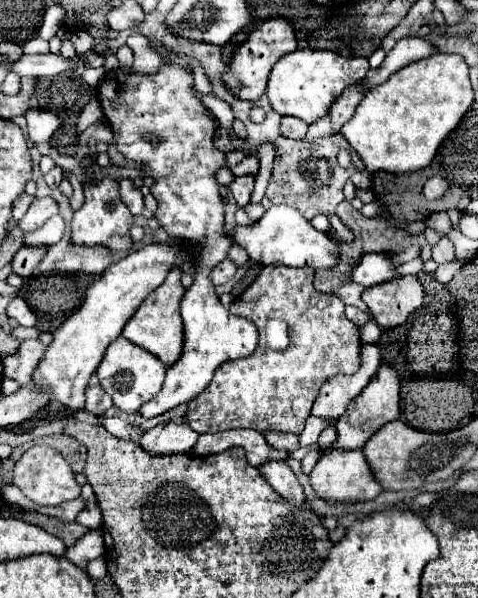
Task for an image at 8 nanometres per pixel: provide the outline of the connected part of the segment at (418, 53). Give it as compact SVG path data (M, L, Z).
M421 38L399 40L397 46L385 56L383 64L379 68L375 68L375 70L369 70L367 76L359 84L367 92L369 88L375 88L377 84L383 84L391 74L405 68L407 64L417 62L419 58L427 58L429 54L435 54L435 52L437 52L437 48L433 48L429 42L425 42Z

